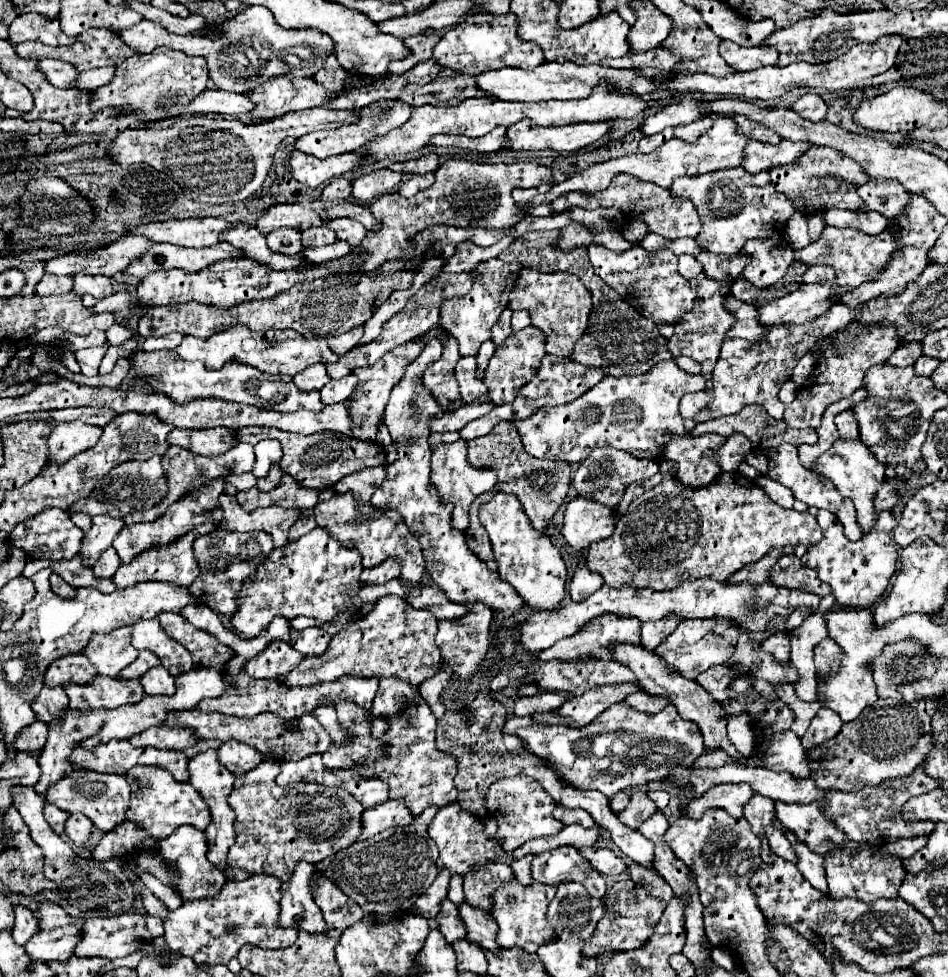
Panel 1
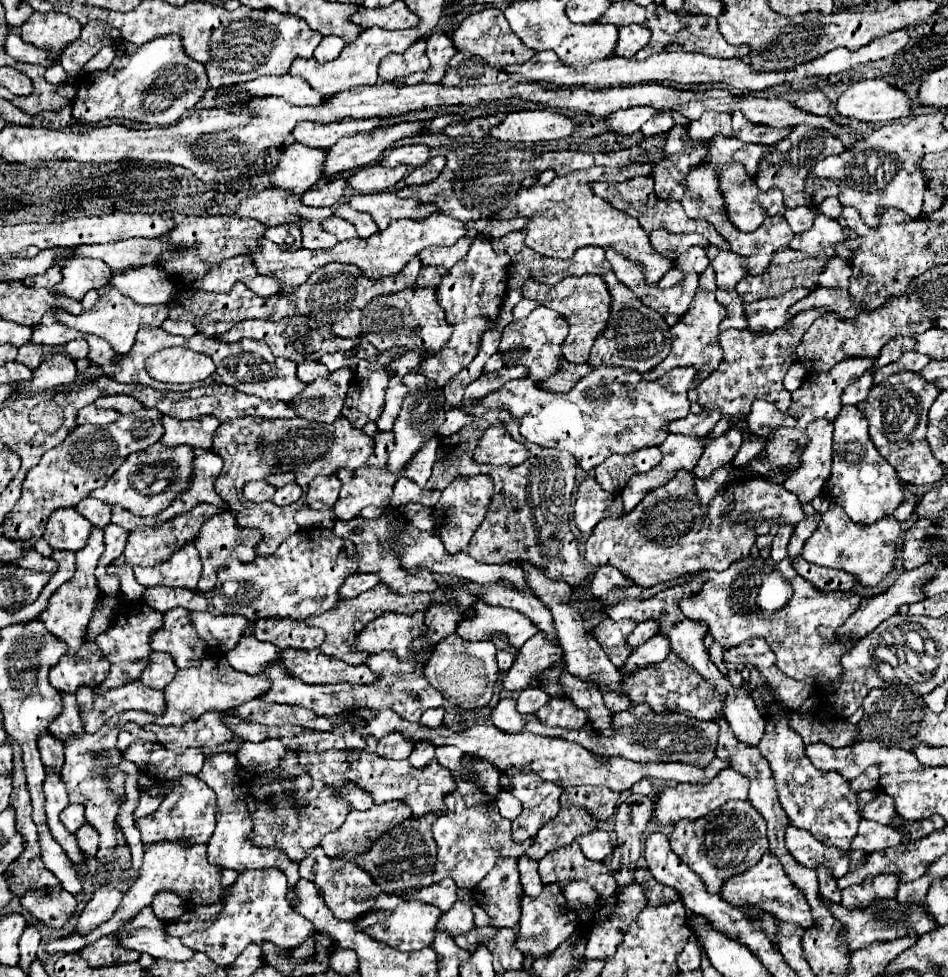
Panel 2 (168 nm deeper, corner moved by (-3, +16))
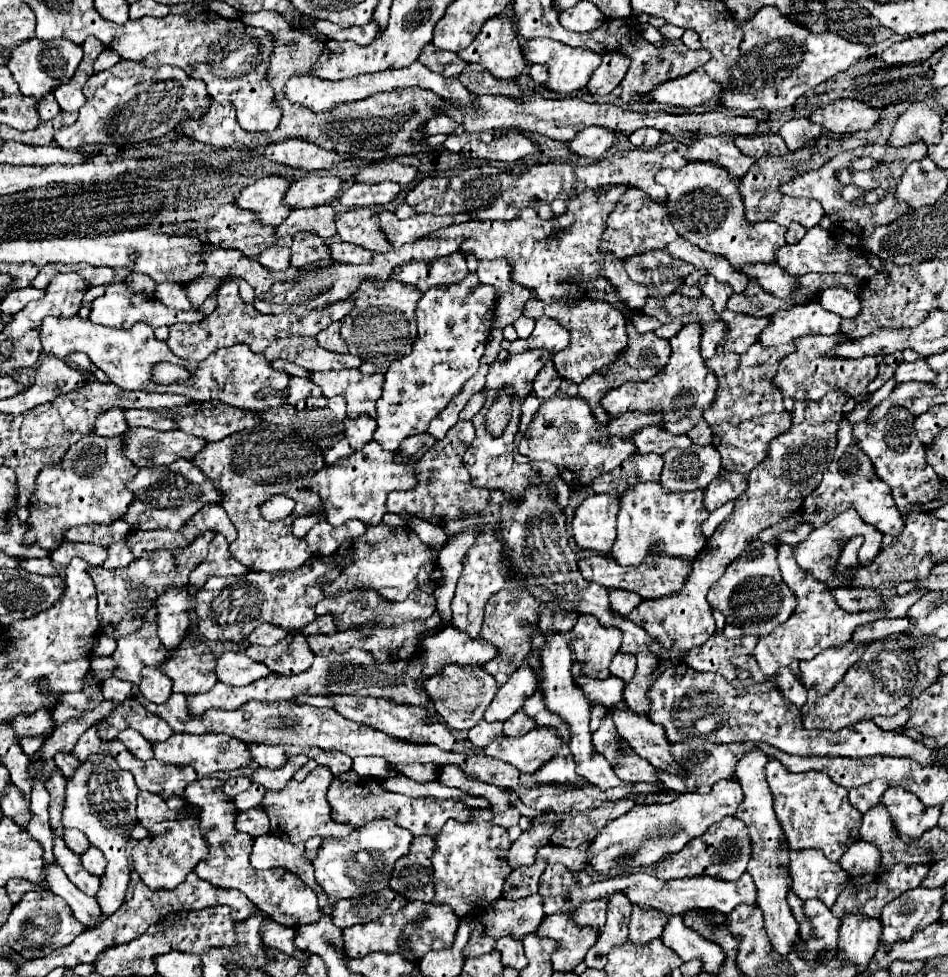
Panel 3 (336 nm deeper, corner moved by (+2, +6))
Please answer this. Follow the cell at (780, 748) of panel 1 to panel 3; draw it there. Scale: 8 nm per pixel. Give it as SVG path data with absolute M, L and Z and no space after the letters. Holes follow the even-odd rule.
M770 758L766 768L766 780L774 796L774 810L780 818L782 830L788 840L788 848L816 848L826 854L828 860L838 862L842 854L860 840L858 824L860 812L848 802L848 790L836 786L824 772L794 774L784 770L776 758Z

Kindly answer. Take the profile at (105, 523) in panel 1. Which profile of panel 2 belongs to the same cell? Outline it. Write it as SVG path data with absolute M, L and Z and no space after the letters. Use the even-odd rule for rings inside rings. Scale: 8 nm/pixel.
M93 528L89 542L85 544L85 548L81 548L75 556L77 556L77 570L73 574L73 578L69 582L65 582L63 586L59 586L51 598L47 608L37 616L37 620L41 620L47 628L49 634L53 634L57 640L67 644L67 656L75 656L77 650L81 648L81 644L85 642L85 628L91 620L93 608L95 608L95 600L99 596L99 588L97 588L97 580L95 580L95 568L99 564L99 558L103 554L103 530Z

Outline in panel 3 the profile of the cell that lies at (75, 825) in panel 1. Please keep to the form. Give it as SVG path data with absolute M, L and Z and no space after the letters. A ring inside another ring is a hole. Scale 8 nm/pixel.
M90 846L84 854L80 854L80 860L82 860L82 866L90 872L90 874L96 874L96 876L102 876L104 874L104 856L100 850L96 850L94 846Z

